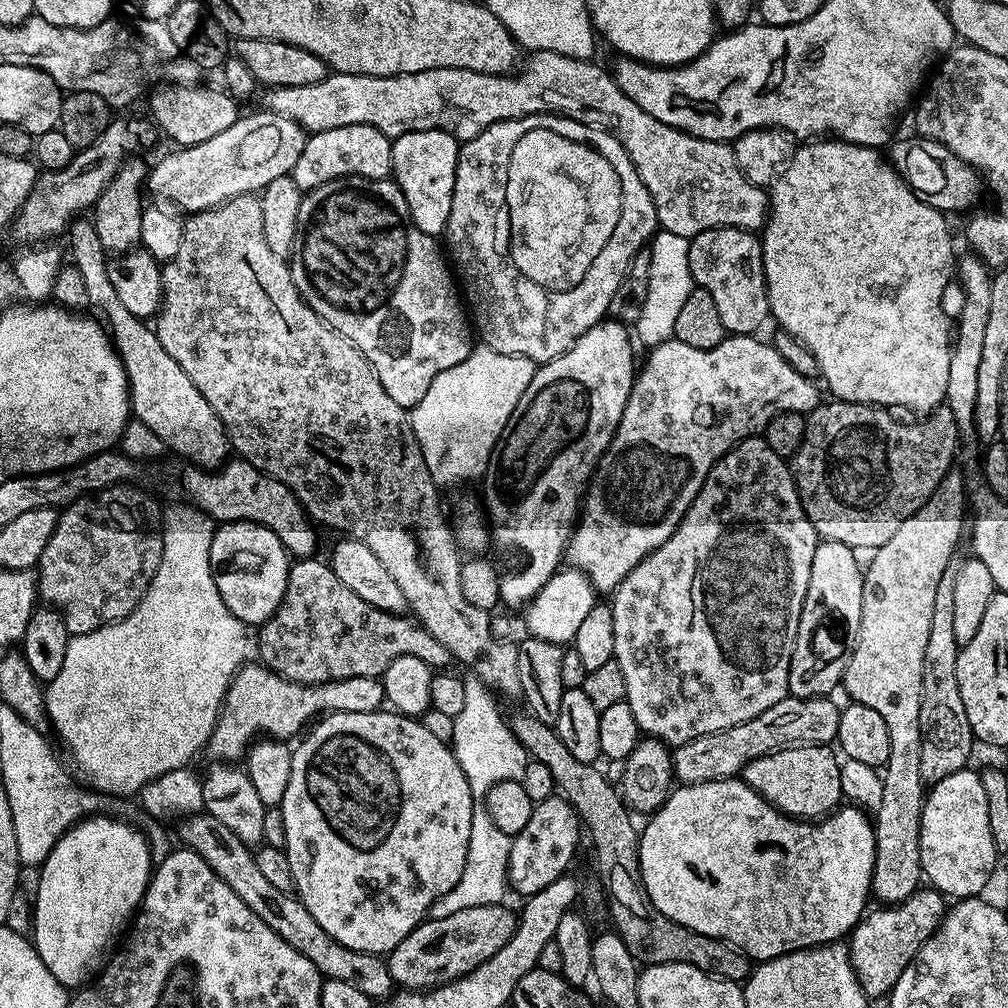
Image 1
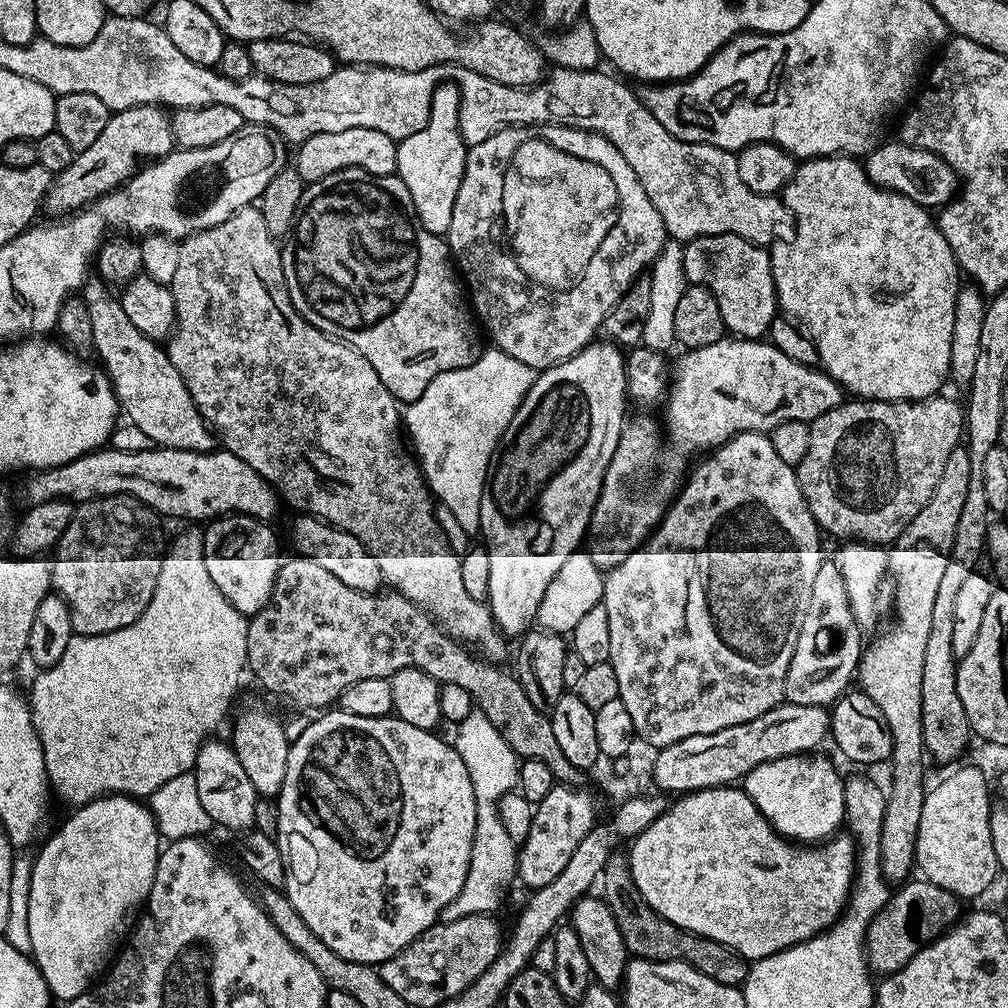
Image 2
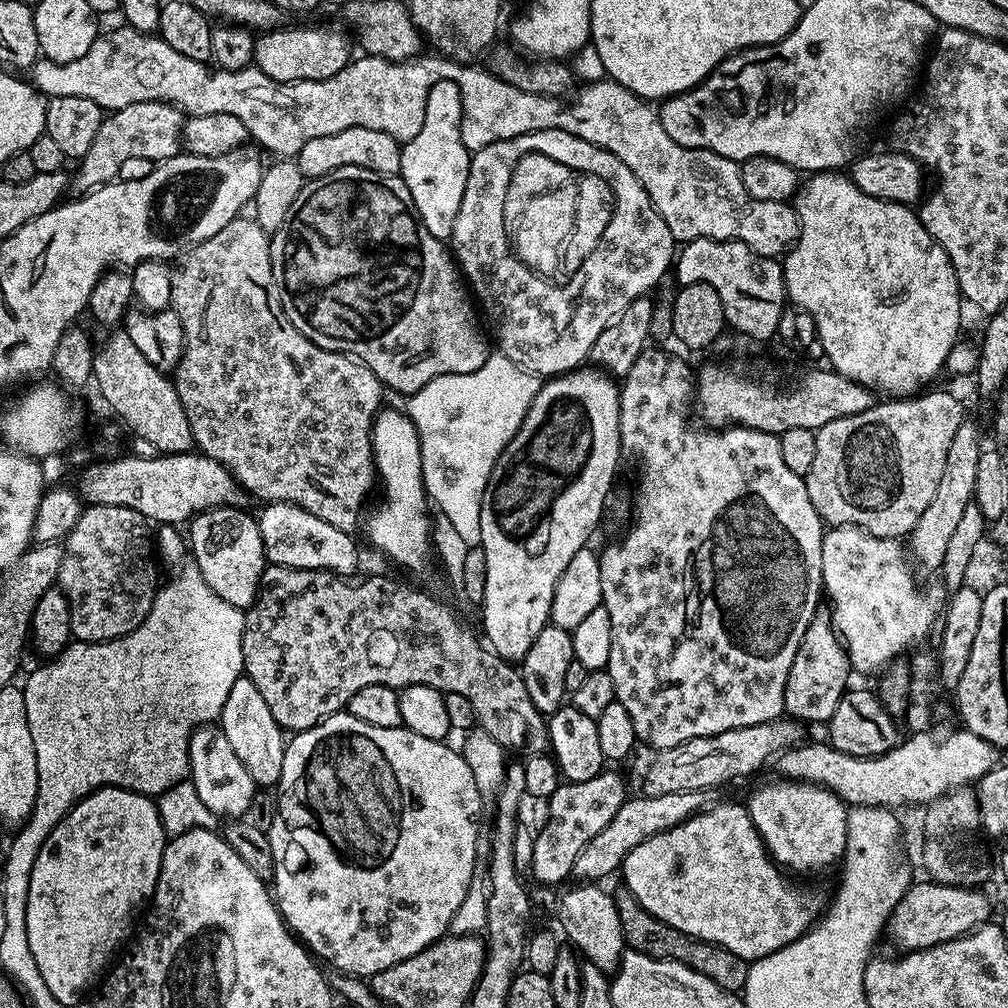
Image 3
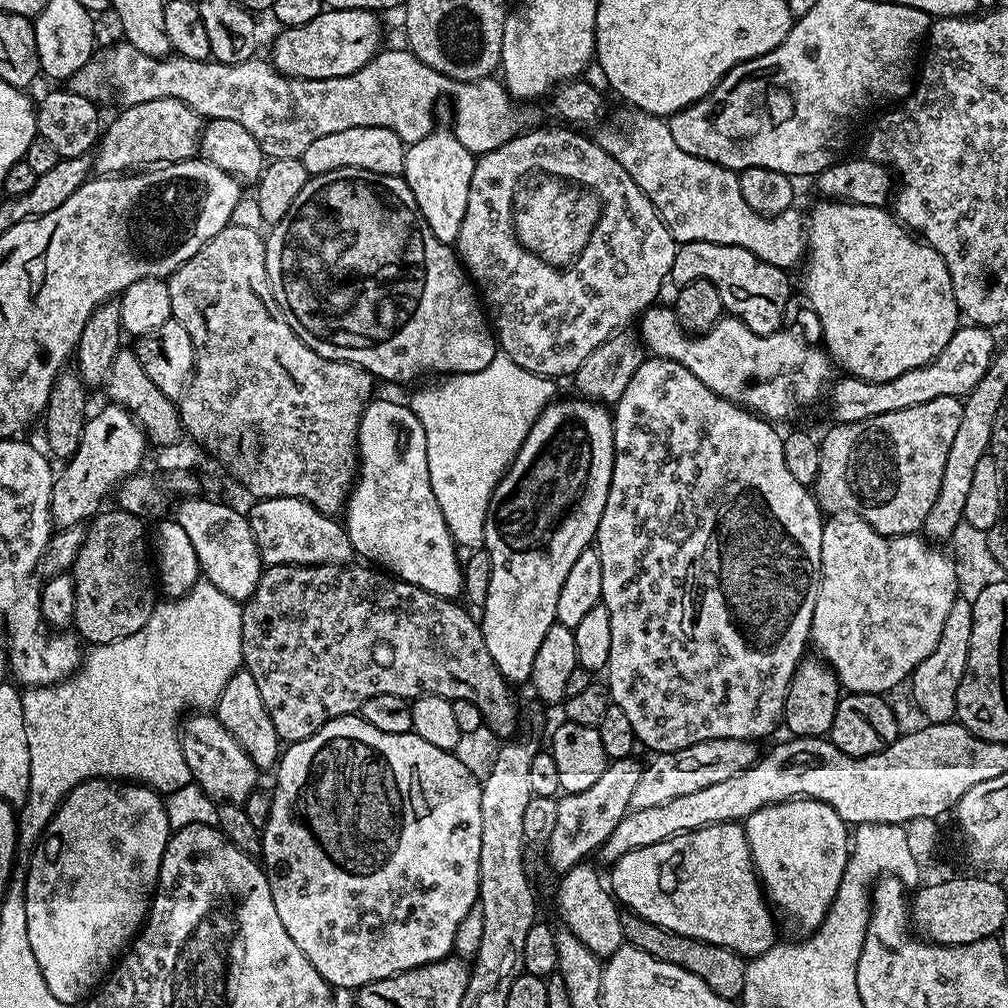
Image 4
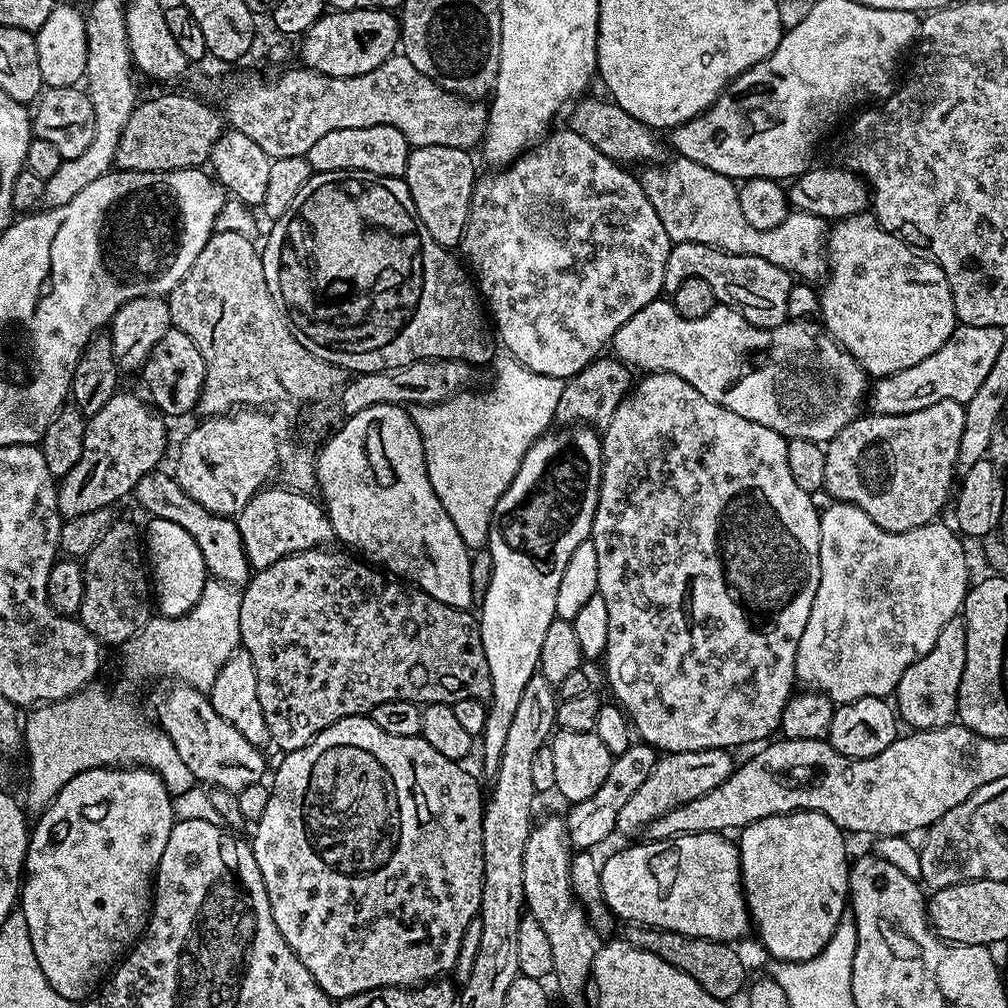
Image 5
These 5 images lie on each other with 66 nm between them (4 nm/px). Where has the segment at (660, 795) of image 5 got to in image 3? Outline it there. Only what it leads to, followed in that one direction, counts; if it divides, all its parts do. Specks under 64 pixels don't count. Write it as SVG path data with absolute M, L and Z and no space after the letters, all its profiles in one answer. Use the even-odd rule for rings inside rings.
M781 718L758 726L726 730L717 736L699 736L673 748L657 751L644 776L643 795L671 794L678 790L716 790L719 784L728 784L739 776L748 776L758 771L768 759L771 761L779 757L781 752L797 747L805 739L804 731L806 728L801 721Z

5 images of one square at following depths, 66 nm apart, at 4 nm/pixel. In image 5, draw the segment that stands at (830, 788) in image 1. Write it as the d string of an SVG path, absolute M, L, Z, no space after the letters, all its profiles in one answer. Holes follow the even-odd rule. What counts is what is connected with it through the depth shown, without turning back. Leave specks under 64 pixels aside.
M787 812L786 814L778 814L770 818L762 818L758 822L754 822L750 826L739 829L738 847L740 850L740 881L744 886L744 900L748 903L748 915L751 923L754 925L754 932L760 935L760 940L764 943L764 948L773 957L776 962L785 964L801 964L807 960L812 960L826 946L826 942L830 942L830 938L834 934L834 930L839 926L840 919L846 914L846 909L850 904L848 894L848 869L850 867L850 855L848 856L848 848L844 845L846 839L845 833L834 822L830 822L830 818L821 812Z

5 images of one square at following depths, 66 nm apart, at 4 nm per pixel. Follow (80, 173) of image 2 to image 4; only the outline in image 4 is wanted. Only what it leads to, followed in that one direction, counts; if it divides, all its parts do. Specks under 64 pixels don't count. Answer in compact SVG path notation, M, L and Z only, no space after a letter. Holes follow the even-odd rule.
M154 98L154 102L138 102L130 104L119 109L121 112L112 120L112 125L103 129L102 135L98 141L98 147L94 152L94 168L100 174L124 174L129 170L140 170L145 166L167 166L169 164L177 164L183 160L191 160L200 151L200 131L205 126L205 121L197 114L193 108L186 106L186 102L178 102L178 98Z

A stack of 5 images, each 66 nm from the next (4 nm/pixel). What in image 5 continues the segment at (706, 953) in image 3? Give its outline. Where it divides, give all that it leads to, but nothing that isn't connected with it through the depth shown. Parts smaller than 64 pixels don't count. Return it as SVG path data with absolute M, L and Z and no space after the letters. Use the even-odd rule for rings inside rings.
M632 924L629 929L626 938L635 948L662 958L662 962L670 962L670 966L682 970L682 974L690 974L690 978L694 978L706 994L714 994L714 998L731 1002L740 991L740 995L745 991L749 983L750 975L744 969L744 960L732 949L735 947L731 943L678 934L665 928L649 928L643 924Z

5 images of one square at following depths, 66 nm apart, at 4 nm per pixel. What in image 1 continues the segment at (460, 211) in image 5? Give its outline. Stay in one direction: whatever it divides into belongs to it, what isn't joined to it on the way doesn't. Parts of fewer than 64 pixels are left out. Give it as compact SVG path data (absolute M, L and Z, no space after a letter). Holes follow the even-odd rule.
M441 128L407 132L392 140L392 176L406 198L406 206L410 206L412 224L418 226L418 230L437 238L444 236L444 227L450 218L450 202L454 199L454 174L459 153L460 144L452 137L451 132L444 132Z

